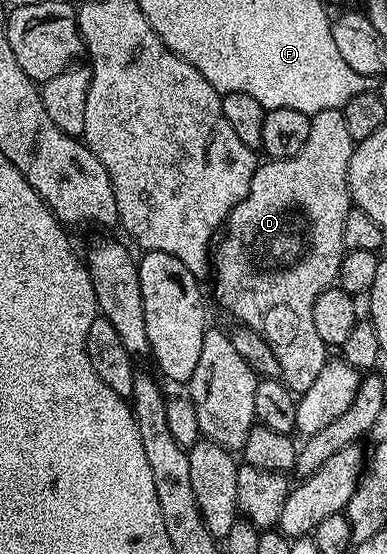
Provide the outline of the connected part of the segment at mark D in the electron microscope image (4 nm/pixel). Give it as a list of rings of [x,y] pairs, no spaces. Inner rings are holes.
[[[340,108],[319,110],[311,118],[307,143],[295,158],[266,159],[258,163],[243,202],[235,206],[226,220],[211,256],[215,276],[217,272],[213,292],[218,302],[237,322],[260,332],[275,358],[279,358],[280,379],[294,394],[305,392],[307,386],[319,378],[319,370],[323,370],[327,359],[327,345],[315,330],[311,310],[315,298],[319,298],[323,290],[334,287],[341,260],[347,251],[343,242],[343,225],[347,223],[351,207],[349,163],[354,147],[355,141],[351,134],[347,134],[344,111]]]

